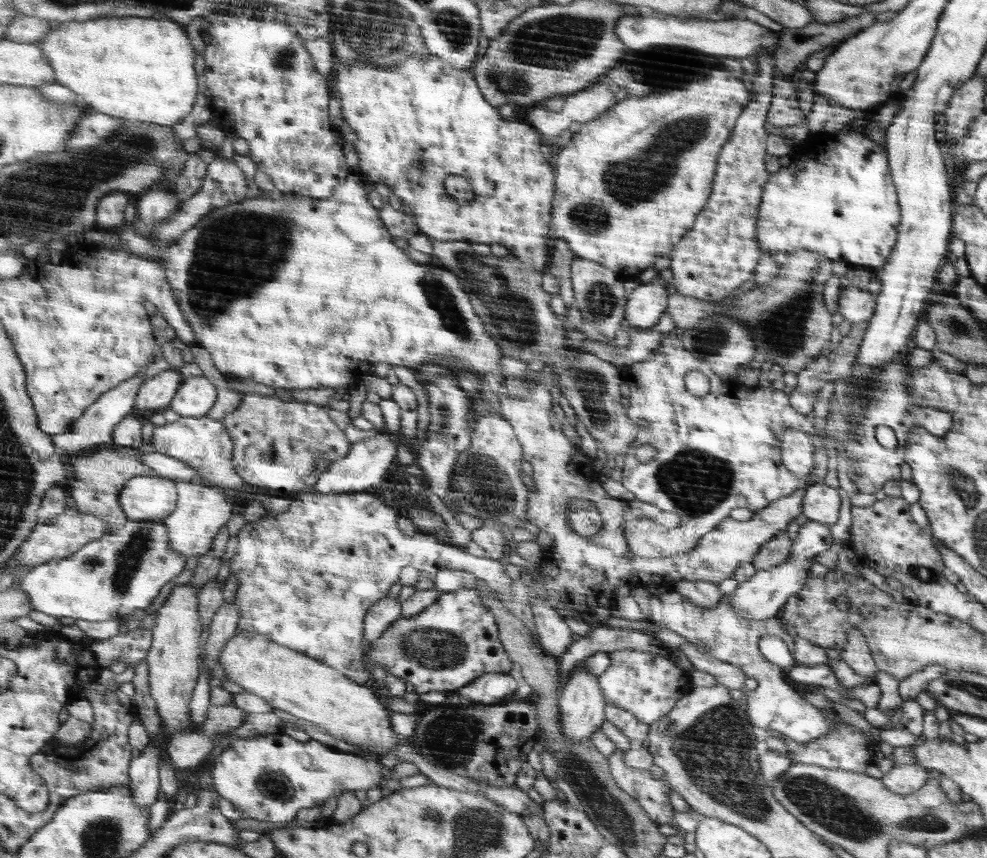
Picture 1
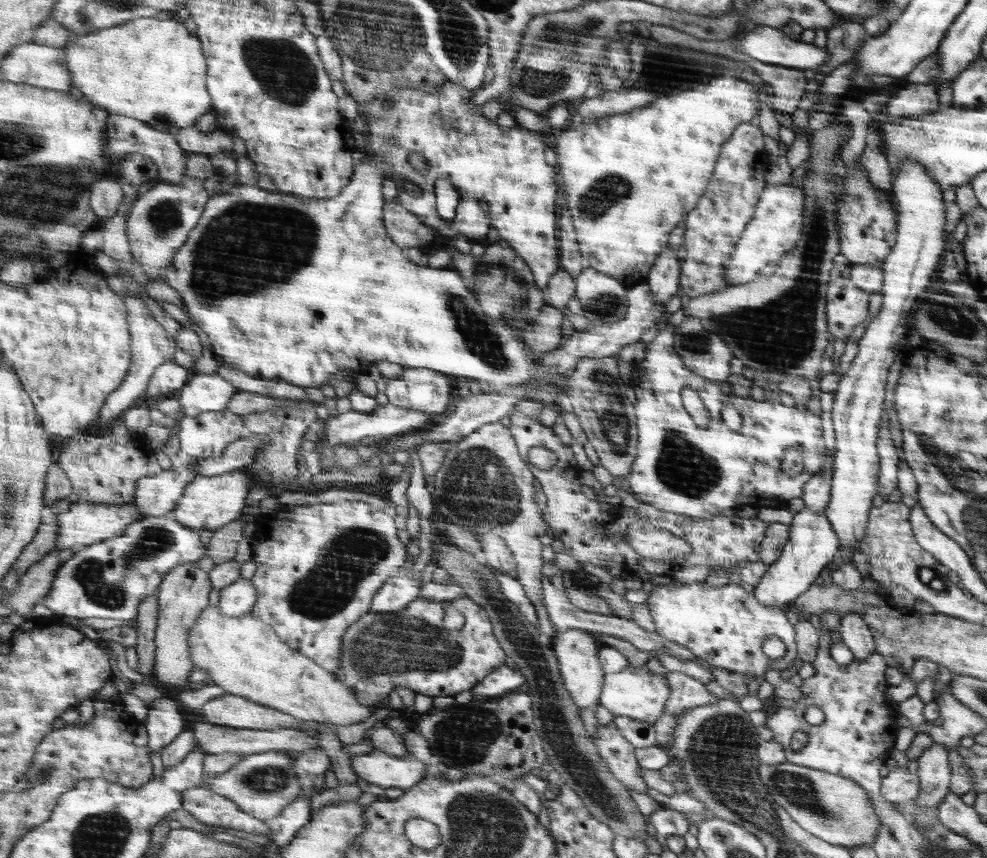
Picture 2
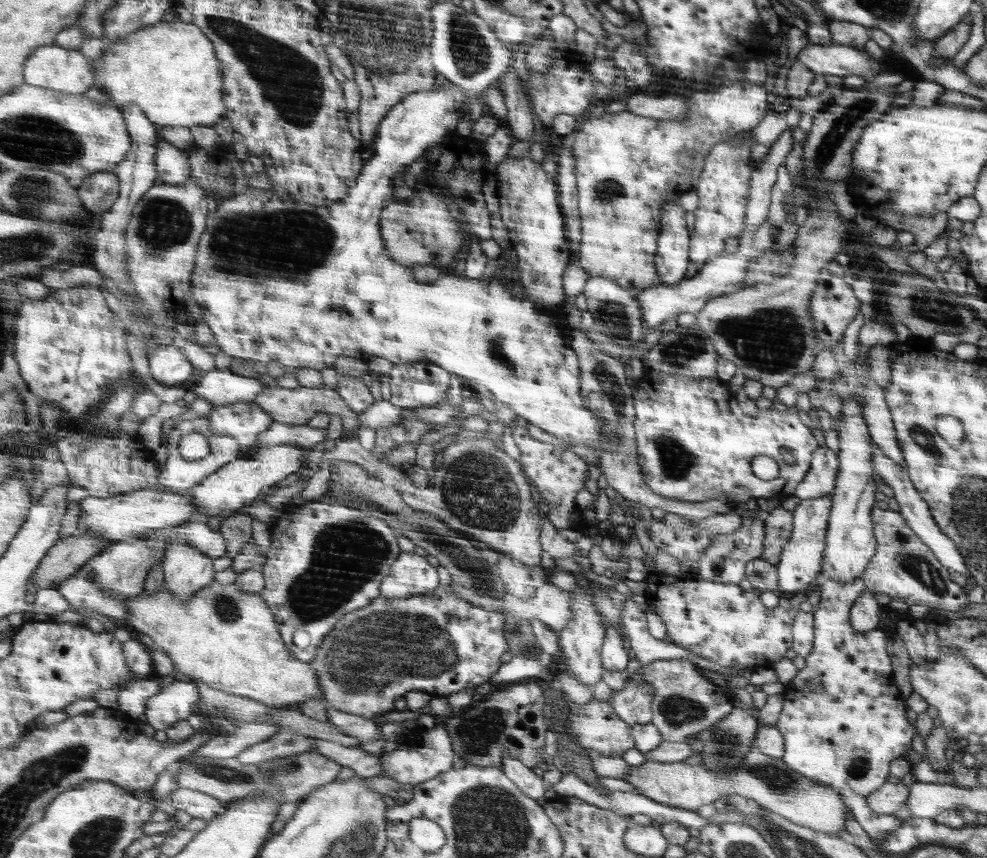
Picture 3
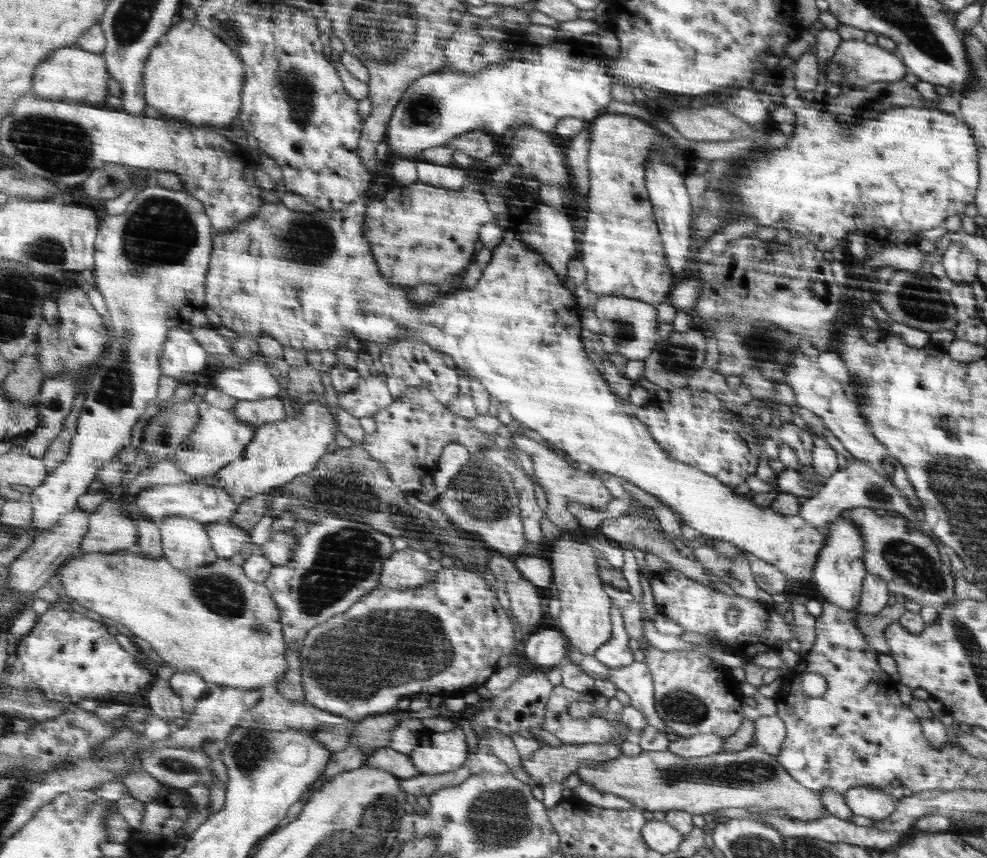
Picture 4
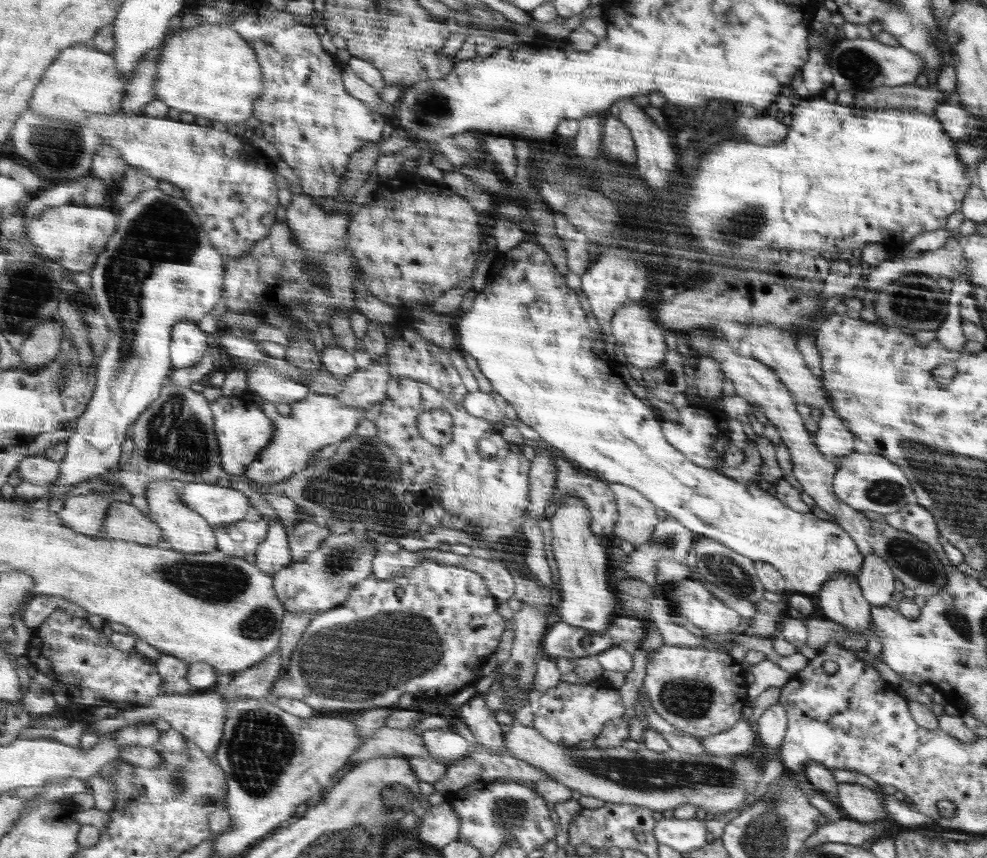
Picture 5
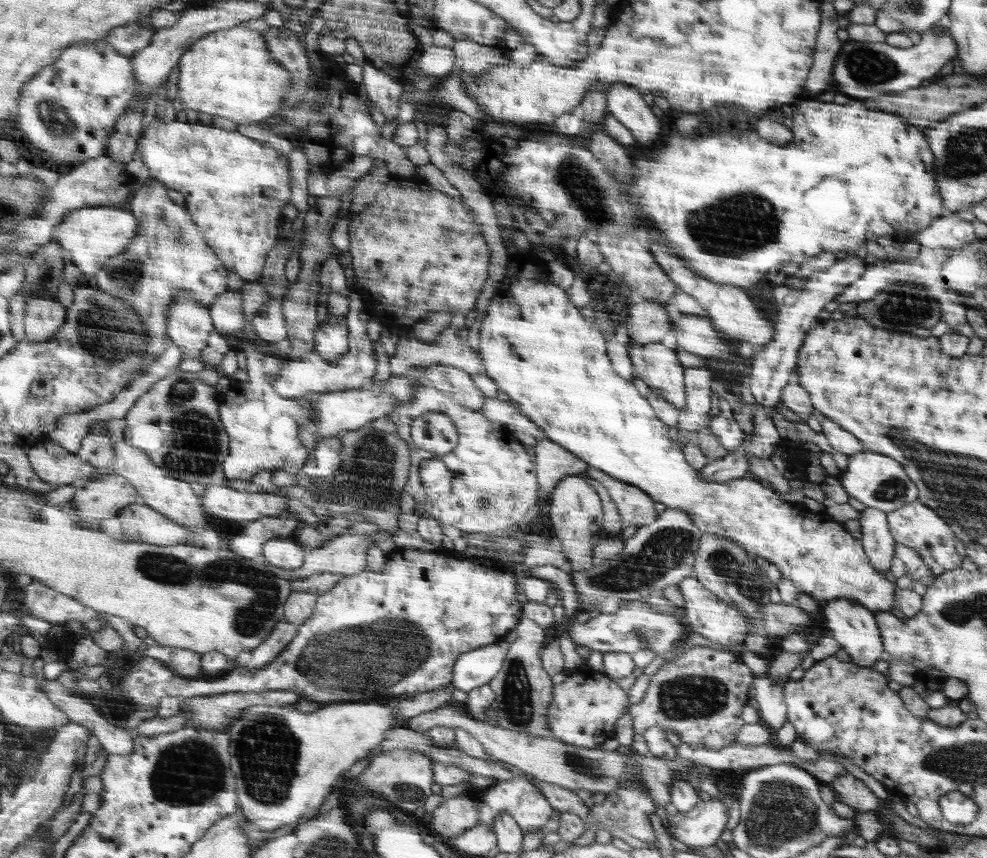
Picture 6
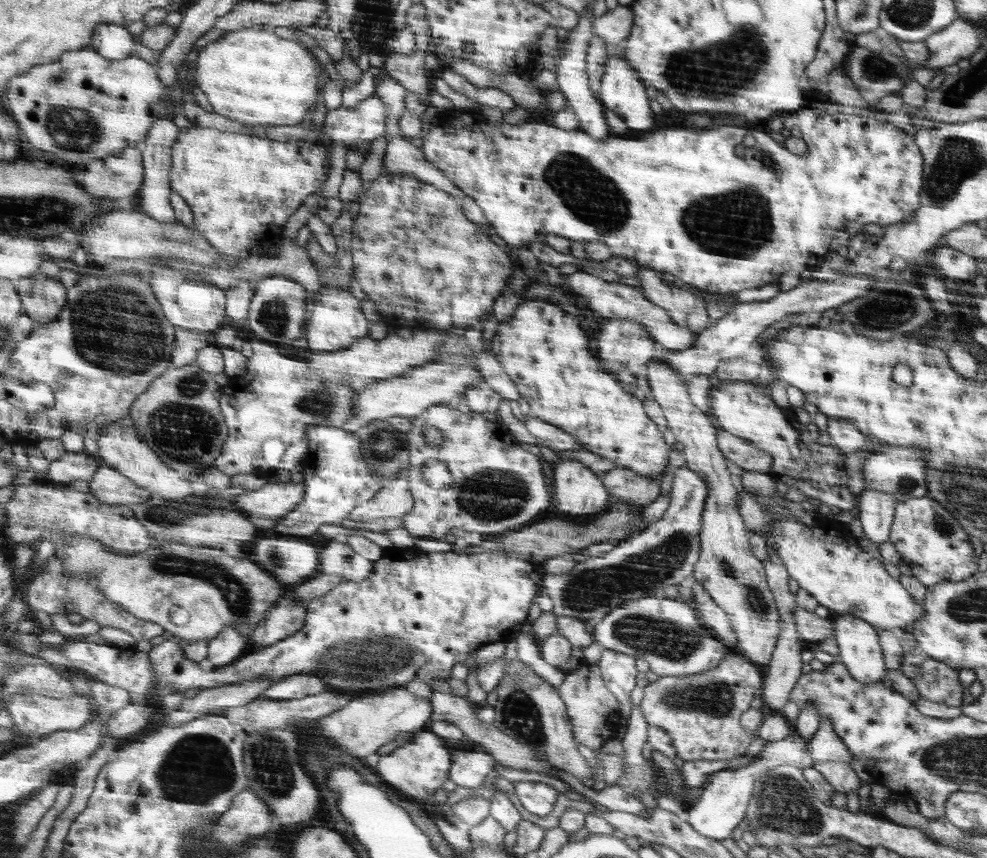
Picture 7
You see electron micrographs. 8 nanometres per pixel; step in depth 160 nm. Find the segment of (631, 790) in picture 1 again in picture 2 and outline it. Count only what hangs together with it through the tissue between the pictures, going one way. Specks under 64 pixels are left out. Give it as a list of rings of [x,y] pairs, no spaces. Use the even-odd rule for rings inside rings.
[[[614,724],[598,726],[592,738],[598,754],[607,762],[609,771],[626,788],[634,788],[644,794],[646,784],[638,774],[638,764],[634,758],[634,745],[621,732],[616,730]]]

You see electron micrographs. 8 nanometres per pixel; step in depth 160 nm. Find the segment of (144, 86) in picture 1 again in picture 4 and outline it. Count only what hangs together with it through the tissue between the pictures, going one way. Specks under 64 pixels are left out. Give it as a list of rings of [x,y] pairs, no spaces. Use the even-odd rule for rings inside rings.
[[[183,19],[153,50],[145,68],[150,107],[191,126],[224,127],[240,112],[245,65],[238,51],[196,20]]]

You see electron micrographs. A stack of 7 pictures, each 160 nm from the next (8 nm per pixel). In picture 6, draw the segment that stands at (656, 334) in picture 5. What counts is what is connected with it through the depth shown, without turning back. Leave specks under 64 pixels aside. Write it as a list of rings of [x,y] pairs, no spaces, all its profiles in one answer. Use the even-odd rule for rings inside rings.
[[[658,341],[649,345],[630,342],[630,358],[634,378],[640,378],[649,388],[659,390],[678,413],[685,410],[685,368],[678,361],[675,350]]]

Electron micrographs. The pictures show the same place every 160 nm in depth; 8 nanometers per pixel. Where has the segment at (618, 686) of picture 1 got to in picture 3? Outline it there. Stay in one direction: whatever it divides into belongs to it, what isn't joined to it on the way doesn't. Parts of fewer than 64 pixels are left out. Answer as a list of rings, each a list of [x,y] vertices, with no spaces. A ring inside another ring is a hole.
[[[638,677],[627,678],[621,690],[614,691],[608,701],[618,718],[630,726],[646,725],[653,720],[652,700],[656,696],[656,687]]]

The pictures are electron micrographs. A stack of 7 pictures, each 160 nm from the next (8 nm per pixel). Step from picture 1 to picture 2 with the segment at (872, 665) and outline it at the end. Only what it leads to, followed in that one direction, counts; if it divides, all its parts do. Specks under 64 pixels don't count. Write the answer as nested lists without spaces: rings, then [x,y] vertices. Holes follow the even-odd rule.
[[[850,613],[848,616],[842,616],[839,630],[844,644],[853,652],[855,659],[864,660],[870,653],[874,653],[876,643],[872,630],[861,614]]]

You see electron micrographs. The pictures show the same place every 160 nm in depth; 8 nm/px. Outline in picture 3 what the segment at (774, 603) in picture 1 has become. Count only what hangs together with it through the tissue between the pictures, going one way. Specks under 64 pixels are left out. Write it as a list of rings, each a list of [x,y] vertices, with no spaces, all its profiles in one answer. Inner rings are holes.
[[[830,496],[802,500],[791,513],[793,515],[792,534],[789,541],[783,546],[780,562],[775,565],[776,576],[778,576],[776,591],[780,596],[803,592],[811,582],[821,575],[829,515],[833,507],[833,500]]]

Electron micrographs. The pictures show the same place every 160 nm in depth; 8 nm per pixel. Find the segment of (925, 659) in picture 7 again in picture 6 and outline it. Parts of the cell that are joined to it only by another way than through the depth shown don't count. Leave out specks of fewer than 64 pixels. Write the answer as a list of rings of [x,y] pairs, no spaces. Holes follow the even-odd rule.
[[[930,666],[927,673],[920,672],[912,684],[912,688],[920,695],[929,707],[942,708],[950,699],[944,695],[943,685],[948,676],[935,666]]]

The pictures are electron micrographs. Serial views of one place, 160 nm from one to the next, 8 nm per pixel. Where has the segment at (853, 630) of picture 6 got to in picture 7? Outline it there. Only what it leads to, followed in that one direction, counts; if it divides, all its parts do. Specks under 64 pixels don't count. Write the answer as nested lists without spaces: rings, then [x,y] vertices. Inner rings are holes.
[[[832,614],[831,618],[835,624],[833,637],[839,646],[839,659],[845,663],[853,677],[865,684],[883,680],[887,666],[884,664],[885,658],[882,658],[883,647],[880,643],[880,635],[877,633],[878,629],[865,619],[856,618],[852,614]]]

